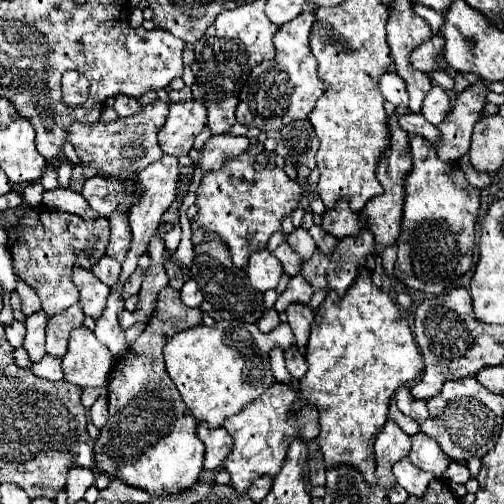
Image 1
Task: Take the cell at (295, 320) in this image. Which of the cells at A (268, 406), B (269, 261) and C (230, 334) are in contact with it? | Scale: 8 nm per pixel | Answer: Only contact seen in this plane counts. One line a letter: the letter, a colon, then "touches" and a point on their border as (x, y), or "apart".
A: apart
B: apart
C: touches (292, 332)

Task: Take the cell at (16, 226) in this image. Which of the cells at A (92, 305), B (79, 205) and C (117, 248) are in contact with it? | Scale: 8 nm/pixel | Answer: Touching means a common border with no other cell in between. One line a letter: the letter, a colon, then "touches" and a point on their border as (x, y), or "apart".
A: touches (73, 281)
B: touches (70, 213)
C: touches (109, 235)

